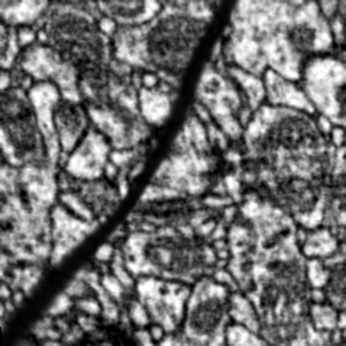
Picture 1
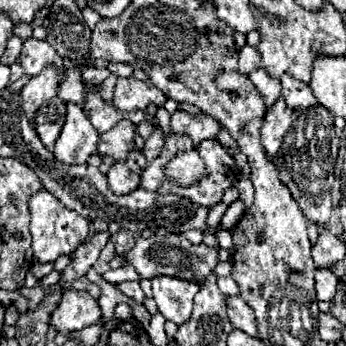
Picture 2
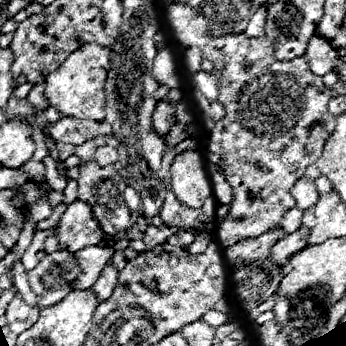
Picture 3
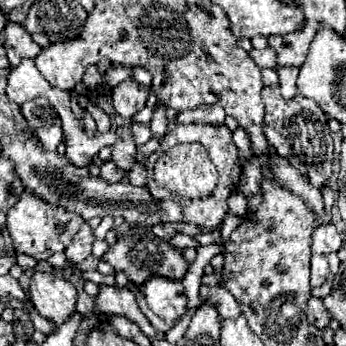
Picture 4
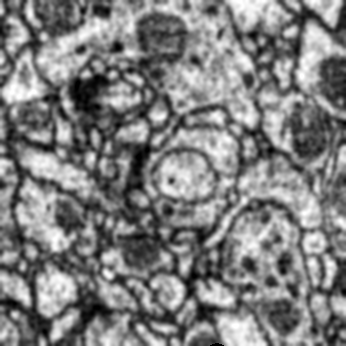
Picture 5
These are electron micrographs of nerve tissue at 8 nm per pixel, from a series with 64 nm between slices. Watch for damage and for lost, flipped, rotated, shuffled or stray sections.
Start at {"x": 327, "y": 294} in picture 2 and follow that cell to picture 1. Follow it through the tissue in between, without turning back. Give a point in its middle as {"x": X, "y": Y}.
{"x": 318, "y": 273}

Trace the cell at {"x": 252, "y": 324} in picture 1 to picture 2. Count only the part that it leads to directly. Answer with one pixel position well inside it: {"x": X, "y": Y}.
{"x": 242, "y": 317}

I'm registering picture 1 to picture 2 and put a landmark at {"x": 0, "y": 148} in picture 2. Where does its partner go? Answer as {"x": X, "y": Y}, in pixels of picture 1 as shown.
{"x": 13, "y": 154}

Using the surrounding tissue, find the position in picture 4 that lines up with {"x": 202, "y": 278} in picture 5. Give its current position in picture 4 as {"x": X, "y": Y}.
{"x": 200, "y": 284}

